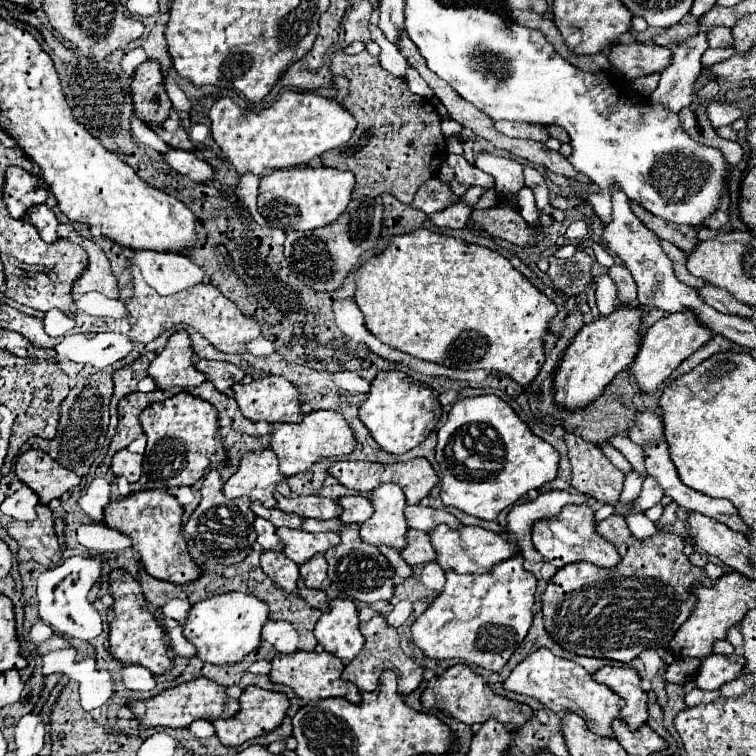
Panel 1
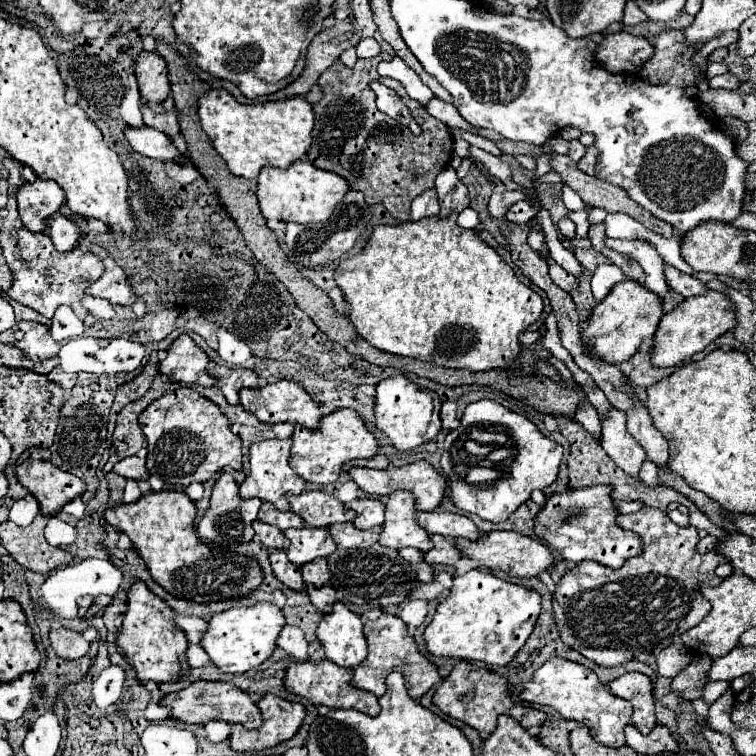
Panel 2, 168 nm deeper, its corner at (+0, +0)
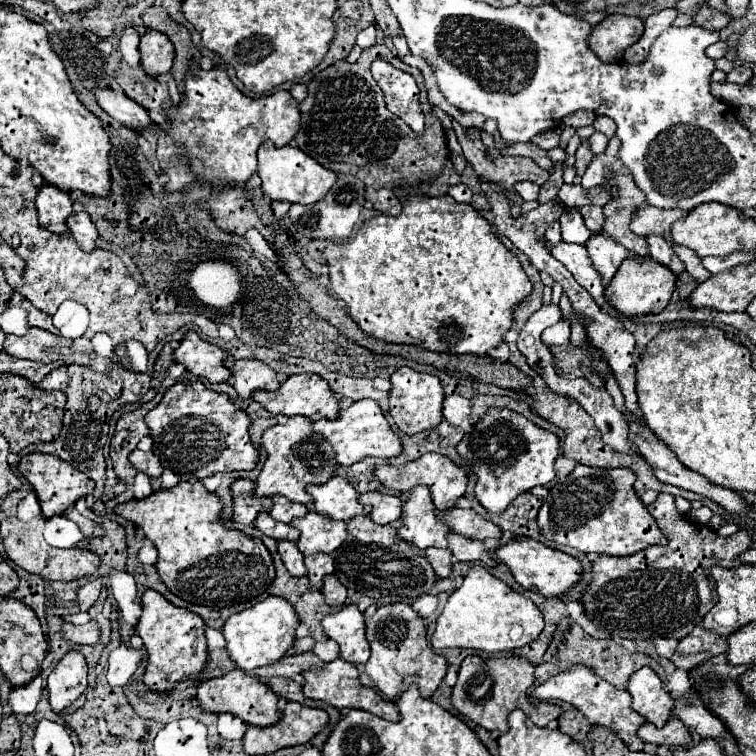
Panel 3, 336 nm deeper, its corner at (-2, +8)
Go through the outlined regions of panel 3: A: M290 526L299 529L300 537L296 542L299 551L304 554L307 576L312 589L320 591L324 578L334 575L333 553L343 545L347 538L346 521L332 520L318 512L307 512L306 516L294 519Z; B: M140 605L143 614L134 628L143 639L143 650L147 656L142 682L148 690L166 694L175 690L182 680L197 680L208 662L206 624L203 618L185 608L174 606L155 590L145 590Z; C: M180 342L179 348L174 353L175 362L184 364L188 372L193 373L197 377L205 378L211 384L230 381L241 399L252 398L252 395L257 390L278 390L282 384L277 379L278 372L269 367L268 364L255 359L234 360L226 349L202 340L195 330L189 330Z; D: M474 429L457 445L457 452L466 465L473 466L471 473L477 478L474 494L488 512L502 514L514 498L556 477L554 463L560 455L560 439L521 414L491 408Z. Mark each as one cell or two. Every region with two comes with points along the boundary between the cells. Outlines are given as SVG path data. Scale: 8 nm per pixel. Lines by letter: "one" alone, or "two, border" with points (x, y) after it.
A: two, border (332, 554), (319, 551), (304, 557)
B: one
C: two, border (229, 356), (224, 361), (224, 365), (230, 372), (230, 380)
D: one

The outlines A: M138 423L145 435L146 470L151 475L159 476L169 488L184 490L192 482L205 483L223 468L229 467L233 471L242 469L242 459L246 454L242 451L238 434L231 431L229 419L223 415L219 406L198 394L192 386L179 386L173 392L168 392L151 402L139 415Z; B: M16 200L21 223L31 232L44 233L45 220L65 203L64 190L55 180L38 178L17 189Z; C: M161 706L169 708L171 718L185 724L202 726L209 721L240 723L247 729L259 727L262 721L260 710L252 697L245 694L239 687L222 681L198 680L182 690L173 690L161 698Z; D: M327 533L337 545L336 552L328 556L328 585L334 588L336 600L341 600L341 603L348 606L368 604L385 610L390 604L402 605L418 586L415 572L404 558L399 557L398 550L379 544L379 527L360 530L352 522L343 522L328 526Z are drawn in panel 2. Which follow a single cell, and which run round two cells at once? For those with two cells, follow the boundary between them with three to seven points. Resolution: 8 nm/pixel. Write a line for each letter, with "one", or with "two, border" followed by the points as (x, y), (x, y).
A: one
B: one
C: one
D: one

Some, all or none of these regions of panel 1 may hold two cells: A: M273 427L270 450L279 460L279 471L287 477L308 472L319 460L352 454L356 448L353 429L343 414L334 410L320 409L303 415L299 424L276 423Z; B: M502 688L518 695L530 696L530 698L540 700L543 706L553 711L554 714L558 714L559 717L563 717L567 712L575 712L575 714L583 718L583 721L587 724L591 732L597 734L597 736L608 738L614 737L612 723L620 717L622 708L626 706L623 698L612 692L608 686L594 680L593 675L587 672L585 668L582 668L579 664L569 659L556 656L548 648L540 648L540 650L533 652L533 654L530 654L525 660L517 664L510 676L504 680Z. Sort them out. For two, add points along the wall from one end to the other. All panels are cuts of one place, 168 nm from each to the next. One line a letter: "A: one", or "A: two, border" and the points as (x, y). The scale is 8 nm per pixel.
A: one
B: one

